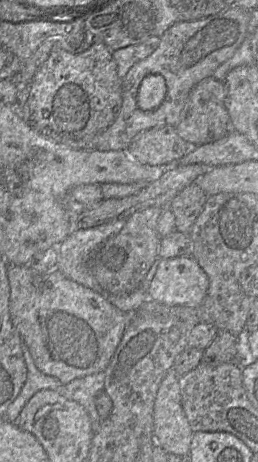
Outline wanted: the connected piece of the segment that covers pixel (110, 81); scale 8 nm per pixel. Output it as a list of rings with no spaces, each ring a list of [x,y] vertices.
[[[93,42],[86,50],[81,53],[72,53],[60,47],[54,47],[47,61],[38,69],[29,83],[29,95],[27,99],[27,119],[29,123],[39,131],[53,131],[62,139],[80,141],[91,139],[98,133],[109,127],[117,117],[122,105],[122,79],[117,73],[117,64],[111,51],[102,42]]]

